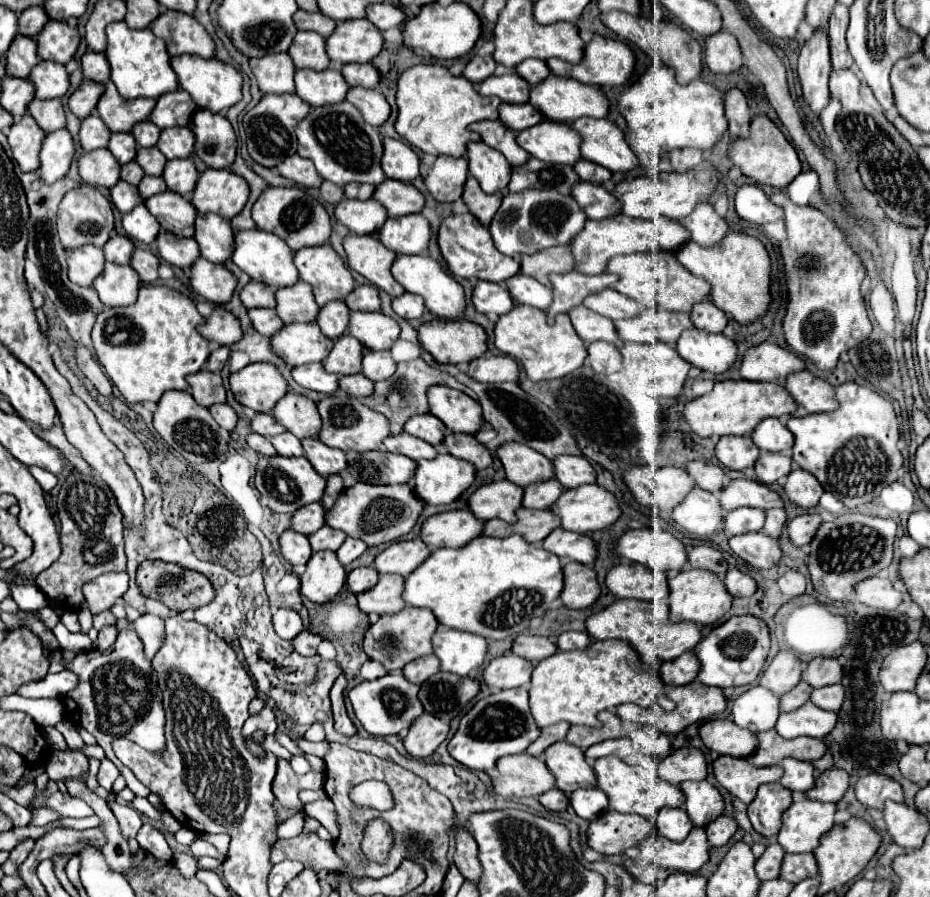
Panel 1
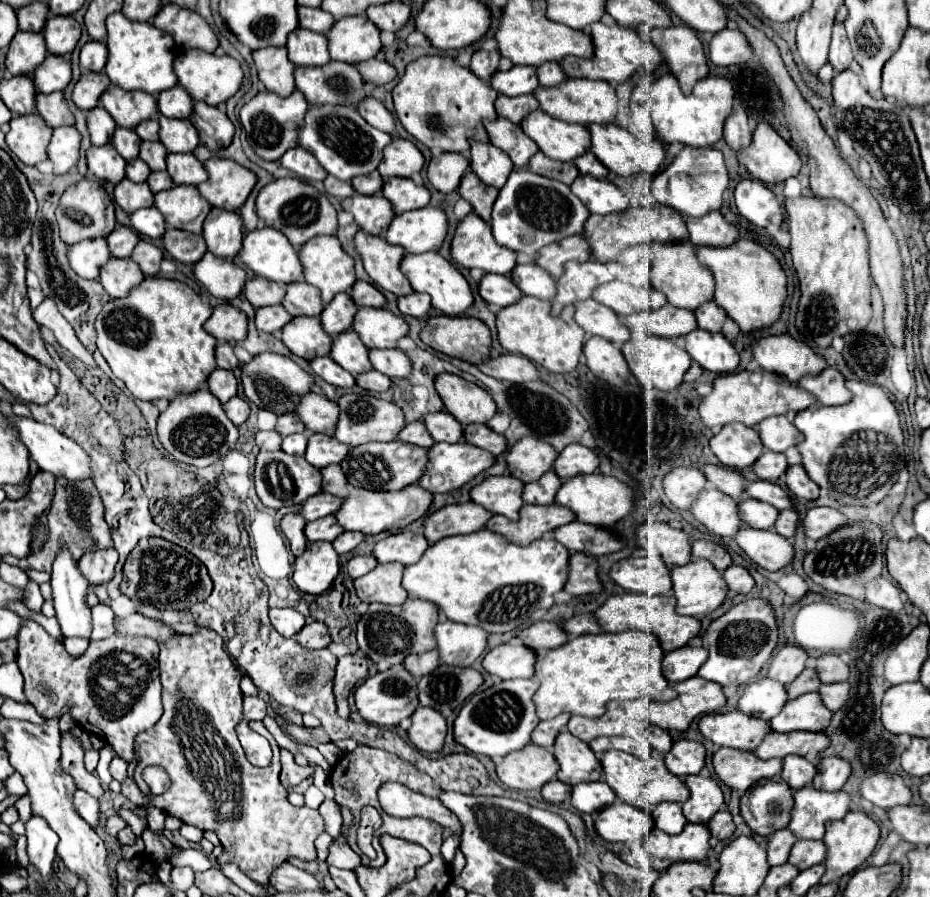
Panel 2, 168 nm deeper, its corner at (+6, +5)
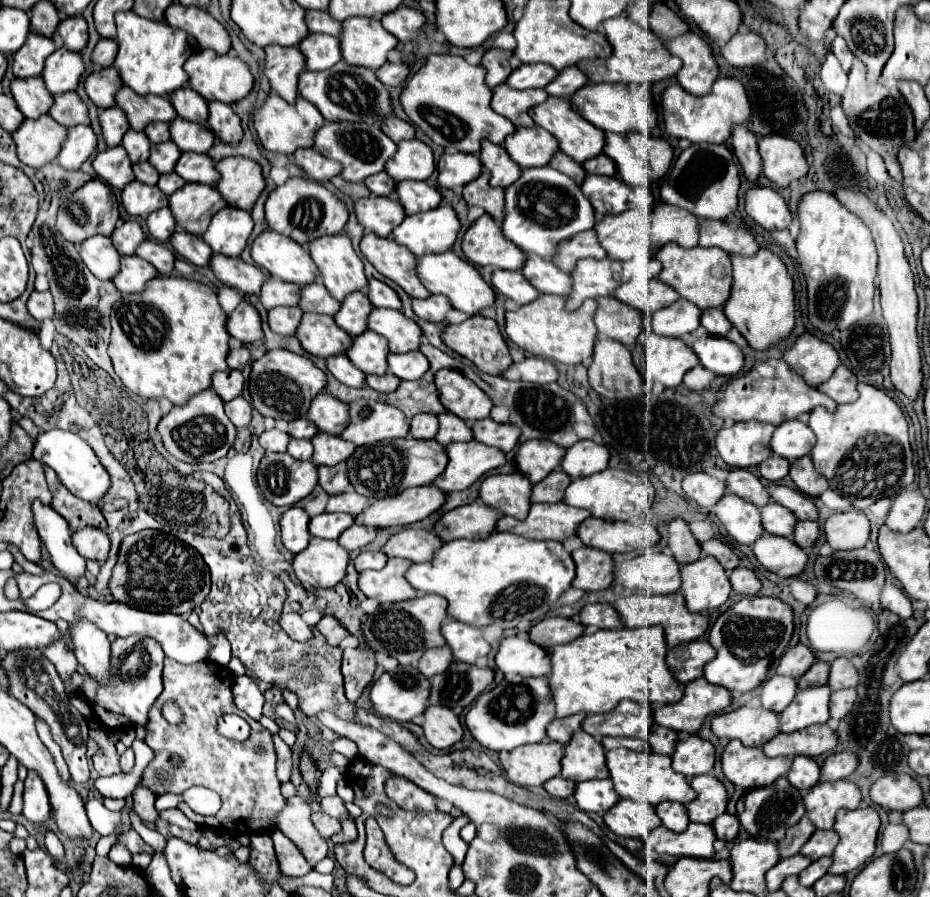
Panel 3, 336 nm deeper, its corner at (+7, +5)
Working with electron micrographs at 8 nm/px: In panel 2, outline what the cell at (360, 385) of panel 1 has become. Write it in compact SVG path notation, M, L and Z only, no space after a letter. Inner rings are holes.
M363 372L363 374L357 374L355 376L357 384L363 388L363 390L369 390L369 392L385 392L393 382L389 376L381 374L381 372Z

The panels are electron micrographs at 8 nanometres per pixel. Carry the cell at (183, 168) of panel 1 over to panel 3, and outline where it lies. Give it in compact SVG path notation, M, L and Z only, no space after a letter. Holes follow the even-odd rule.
M182 152L182 156L174 166L174 172L182 176L186 182L198 182L198 184L210 184L210 186L218 182L218 172L214 168L214 162L206 154Z

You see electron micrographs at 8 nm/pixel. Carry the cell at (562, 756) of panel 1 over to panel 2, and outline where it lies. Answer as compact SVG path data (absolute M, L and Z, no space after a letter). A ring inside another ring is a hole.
M563 730L553 746L553 754L559 762L557 778L565 784L581 784L581 782L595 782L601 780L601 764L597 756L591 752L589 744L573 736L571 732Z

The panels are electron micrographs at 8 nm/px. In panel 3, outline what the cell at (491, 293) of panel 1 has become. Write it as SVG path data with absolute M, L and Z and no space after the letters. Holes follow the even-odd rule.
M494 270L490 282L498 294L514 300L516 304L528 304L538 298L538 290L530 288L530 282L520 272Z

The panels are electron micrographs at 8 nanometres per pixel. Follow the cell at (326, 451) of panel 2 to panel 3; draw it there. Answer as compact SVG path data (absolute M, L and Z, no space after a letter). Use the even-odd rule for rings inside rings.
M318 432L310 442L314 446L312 462L316 466L322 466L322 464L336 466L338 462L344 462L354 452L354 444L342 440L340 436L332 436L332 434Z

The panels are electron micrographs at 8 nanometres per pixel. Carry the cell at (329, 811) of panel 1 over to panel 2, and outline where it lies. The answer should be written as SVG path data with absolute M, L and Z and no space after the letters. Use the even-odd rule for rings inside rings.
M323 800L323 804L319 806L319 812L325 818L327 832L333 838L337 838L339 830L341 830L341 810L339 810L339 804L335 804L335 800Z

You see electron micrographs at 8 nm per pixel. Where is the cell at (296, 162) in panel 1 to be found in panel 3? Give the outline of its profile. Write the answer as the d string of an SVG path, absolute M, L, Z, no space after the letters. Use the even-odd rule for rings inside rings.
M298 148L294 152L294 164L300 166L316 182L326 182L332 176L340 174L338 162L326 160L322 154L314 152L312 148Z

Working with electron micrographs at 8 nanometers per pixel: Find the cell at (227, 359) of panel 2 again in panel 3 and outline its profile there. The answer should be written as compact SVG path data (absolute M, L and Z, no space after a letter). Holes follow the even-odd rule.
M246 346L228 352L228 366L234 370L242 370L248 364L248 360L250 360L250 354L248 354Z

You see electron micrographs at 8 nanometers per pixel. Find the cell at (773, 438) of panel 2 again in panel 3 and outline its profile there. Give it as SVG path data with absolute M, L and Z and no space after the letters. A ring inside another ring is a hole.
M788 420L776 426L770 446L774 454L784 456L788 460L796 460L808 454L814 446L814 432L810 432L810 428L800 420Z

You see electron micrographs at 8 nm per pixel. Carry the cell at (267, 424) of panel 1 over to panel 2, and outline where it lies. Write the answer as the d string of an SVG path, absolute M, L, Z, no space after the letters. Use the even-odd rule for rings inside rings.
M283 414L283 416L279 416L275 430L279 430L281 436L289 436L289 434L295 434L295 432L307 432L305 424L295 414Z

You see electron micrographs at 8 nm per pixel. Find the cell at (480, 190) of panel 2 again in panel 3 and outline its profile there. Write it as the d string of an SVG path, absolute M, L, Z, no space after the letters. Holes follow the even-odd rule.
M484 168L476 180L472 180L464 186L462 196L464 196L466 204L484 208L486 214L490 214L496 224L502 224L502 192L504 192L504 188L492 188L488 184L488 180L490 180L490 174Z

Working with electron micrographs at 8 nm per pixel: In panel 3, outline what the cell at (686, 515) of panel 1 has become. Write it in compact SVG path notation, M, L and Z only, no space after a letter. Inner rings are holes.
M724 494L712 506L712 512L726 532L740 544L750 546L762 534L760 510L734 494Z

